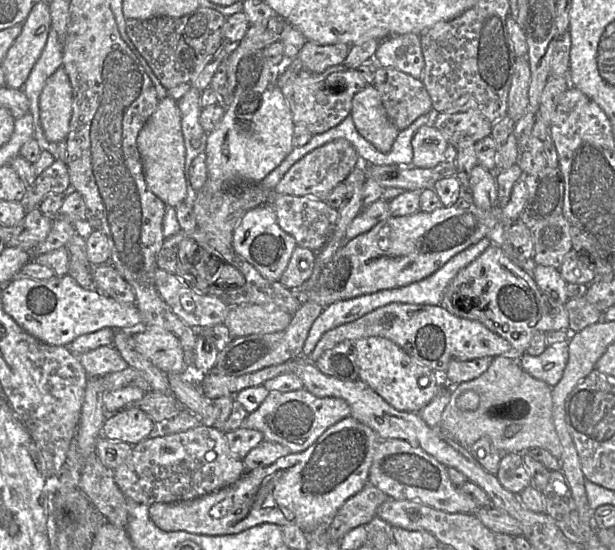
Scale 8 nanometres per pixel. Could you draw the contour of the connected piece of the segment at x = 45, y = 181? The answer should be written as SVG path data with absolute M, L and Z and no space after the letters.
M56 160L36 178L31 187L26 188L25 195L20 203L27 210L37 208L47 195L64 194L70 186L66 162Z

